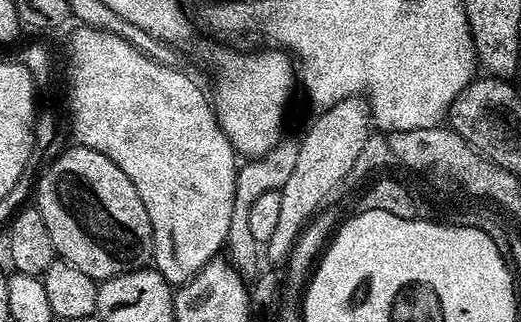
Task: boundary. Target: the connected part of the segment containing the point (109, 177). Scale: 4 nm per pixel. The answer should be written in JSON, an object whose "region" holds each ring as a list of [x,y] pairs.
{"region":[[[79,143],[51,158],[48,170],[40,173],[34,185],[34,207],[50,231],[56,257],[78,267],[97,283],[120,273],[149,268],[152,261],[150,215],[142,207],[134,183],[126,179],[122,167],[110,163],[106,155]]]}

